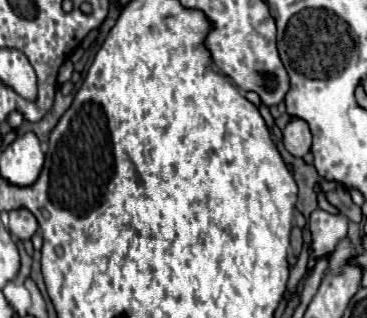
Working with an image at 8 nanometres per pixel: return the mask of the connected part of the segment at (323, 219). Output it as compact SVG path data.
M317 208L309 218L309 228L313 236L313 256L309 260L309 268L313 268L317 258L335 250L335 246L347 236L347 218L343 214L329 214Z

